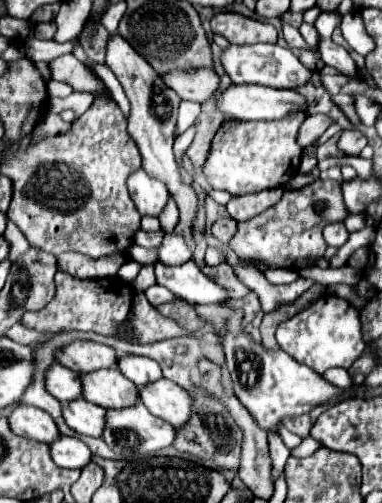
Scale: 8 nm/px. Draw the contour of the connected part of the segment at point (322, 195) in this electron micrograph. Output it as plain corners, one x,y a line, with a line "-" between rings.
318,179
302,189
284,189
282,199
266,209
262,215
238,223
238,231
230,241
230,249
240,261
252,259
264,261
270,269
304,269
316,265
316,259
324,257
326,243
322,229
328,223
338,223
348,217
348,209
342,199
340,183
334,179

